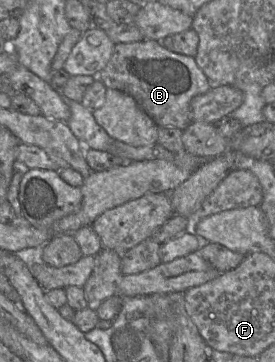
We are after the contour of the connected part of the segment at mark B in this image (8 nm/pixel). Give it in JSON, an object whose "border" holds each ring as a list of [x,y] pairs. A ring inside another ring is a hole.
{"border":[[[157,40],[115,44],[108,63],[97,79],[106,88],[133,97],[157,127],[174,127],[181,131],[192,122],[189,112],[191,100],[210,90],[207,77],[193,57],[171,52]]]}

